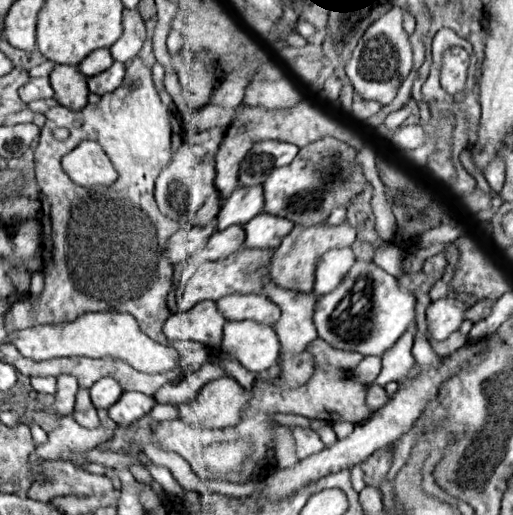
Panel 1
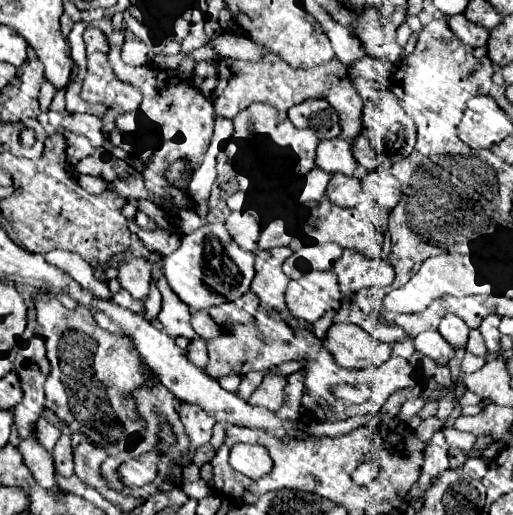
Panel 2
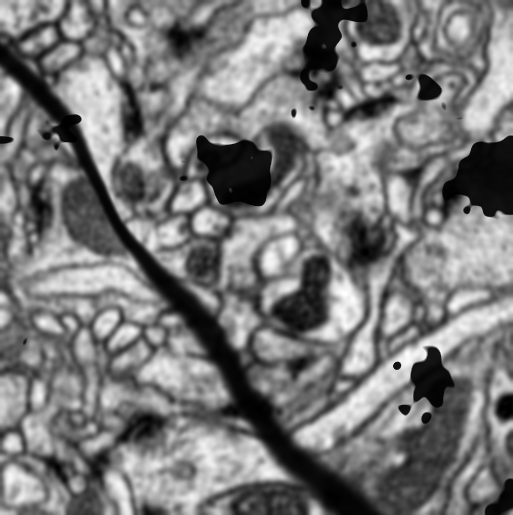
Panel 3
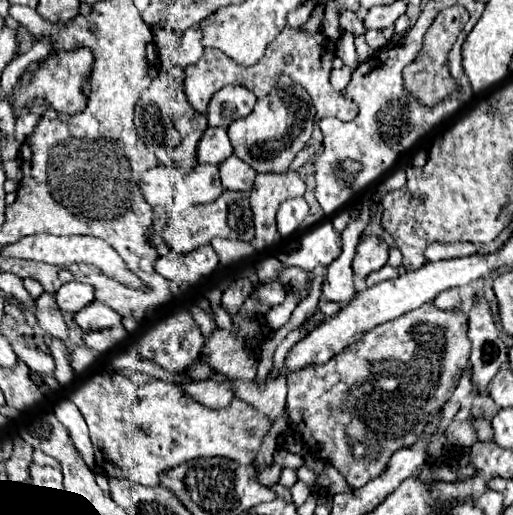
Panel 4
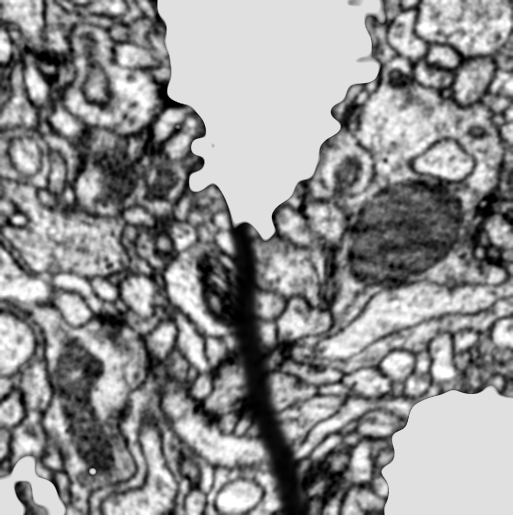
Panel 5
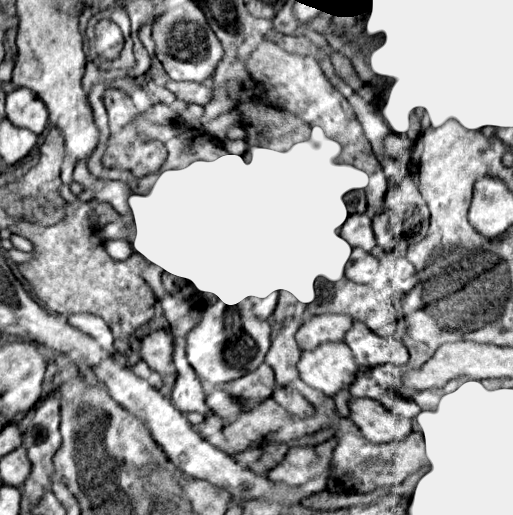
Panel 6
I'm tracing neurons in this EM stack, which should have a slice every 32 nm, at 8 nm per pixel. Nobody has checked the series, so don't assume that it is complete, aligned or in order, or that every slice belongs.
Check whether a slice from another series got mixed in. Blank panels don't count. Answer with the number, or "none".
none

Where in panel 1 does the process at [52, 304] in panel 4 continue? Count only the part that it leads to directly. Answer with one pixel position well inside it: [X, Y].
[82, 402]

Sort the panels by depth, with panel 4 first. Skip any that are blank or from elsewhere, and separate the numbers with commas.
4, 3, 6, 2, 1, 5

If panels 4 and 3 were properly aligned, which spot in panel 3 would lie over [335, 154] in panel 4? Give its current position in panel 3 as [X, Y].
[329, 184]

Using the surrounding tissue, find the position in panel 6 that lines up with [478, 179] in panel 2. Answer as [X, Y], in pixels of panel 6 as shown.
[489, 268]

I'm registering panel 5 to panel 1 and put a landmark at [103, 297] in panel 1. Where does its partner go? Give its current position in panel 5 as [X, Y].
[409, 271]

